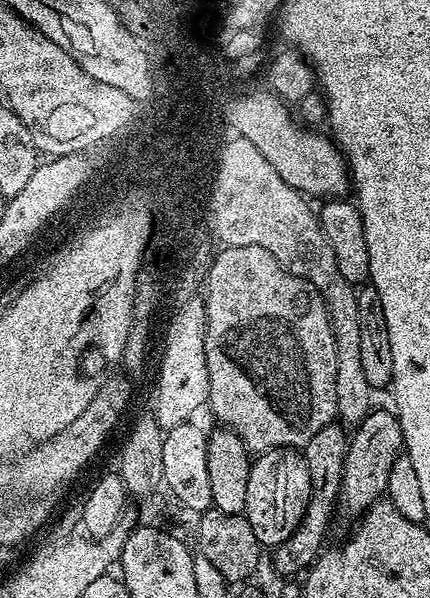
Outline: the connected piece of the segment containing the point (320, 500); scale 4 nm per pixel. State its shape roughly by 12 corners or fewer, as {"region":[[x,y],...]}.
{"region":[[333,421],[302,448],[310,501],[271,552],[281,577],[307,572],[338,511],[349,432]]}

